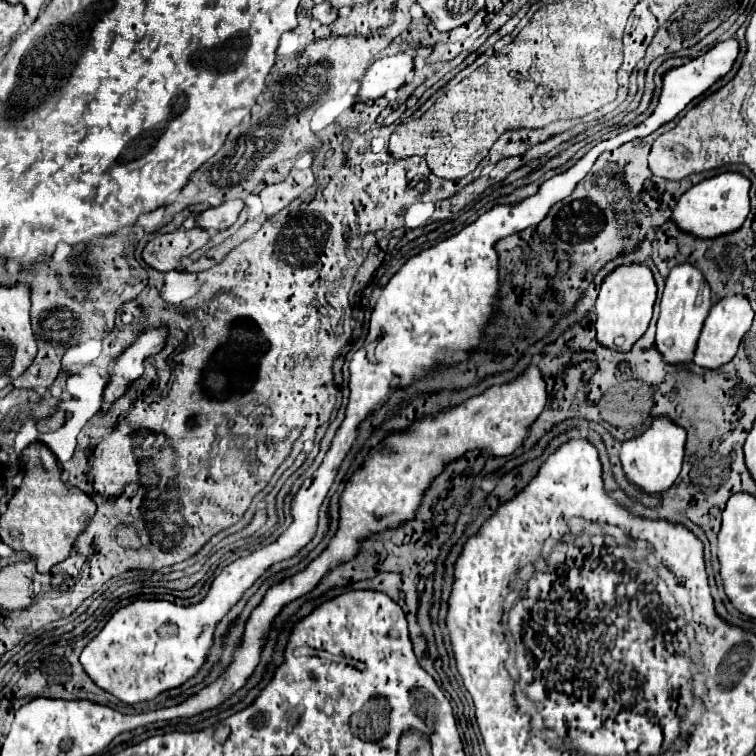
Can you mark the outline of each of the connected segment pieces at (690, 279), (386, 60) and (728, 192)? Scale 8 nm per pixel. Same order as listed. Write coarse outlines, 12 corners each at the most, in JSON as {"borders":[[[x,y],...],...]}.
{"borders":[[[698,268],[668,274],[654,346],[666,364],[694,358],[712,306]],[[410,54],[376,60],[356,102],[382,98],[412,72]],[[724,172],[680,196],[670,220],[712,240],[742,228],[750,180]]]}

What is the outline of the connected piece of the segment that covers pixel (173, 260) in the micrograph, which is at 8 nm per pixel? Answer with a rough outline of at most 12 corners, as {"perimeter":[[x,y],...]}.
{"perimeter":[[200,228],[160,234],[144,246],[142,260],[158,272],[174,270],[202,248]]}

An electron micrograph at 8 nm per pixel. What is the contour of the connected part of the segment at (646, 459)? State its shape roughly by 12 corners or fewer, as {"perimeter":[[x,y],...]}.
{"perimeter":[[656,418],[624,442],[626,480],[650,496],[680,474],[684,428]]}

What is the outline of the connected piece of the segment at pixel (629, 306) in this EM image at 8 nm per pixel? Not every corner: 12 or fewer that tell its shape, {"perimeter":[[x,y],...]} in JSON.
{"perimeter":[[616,268],[596,300],[596,342],[628,352],[648,330],[656,282]]}

